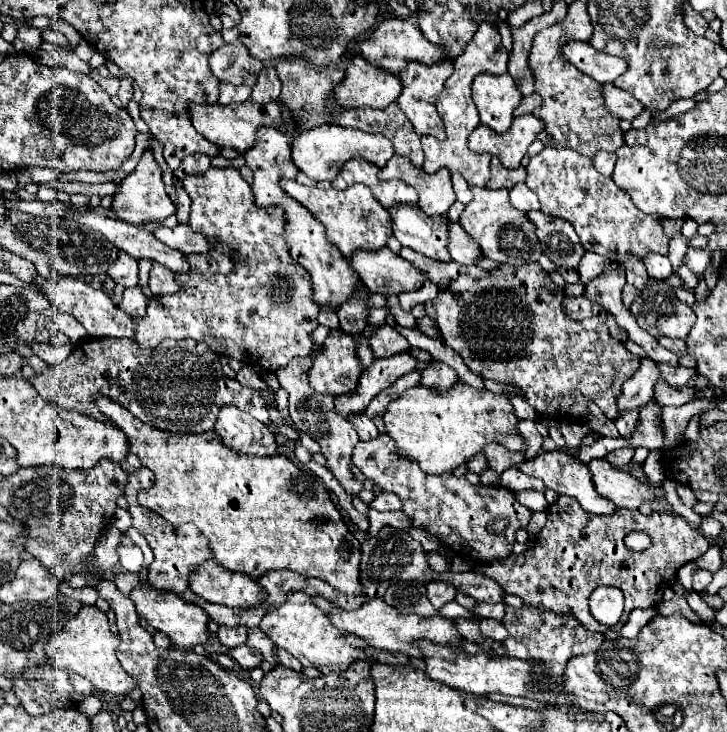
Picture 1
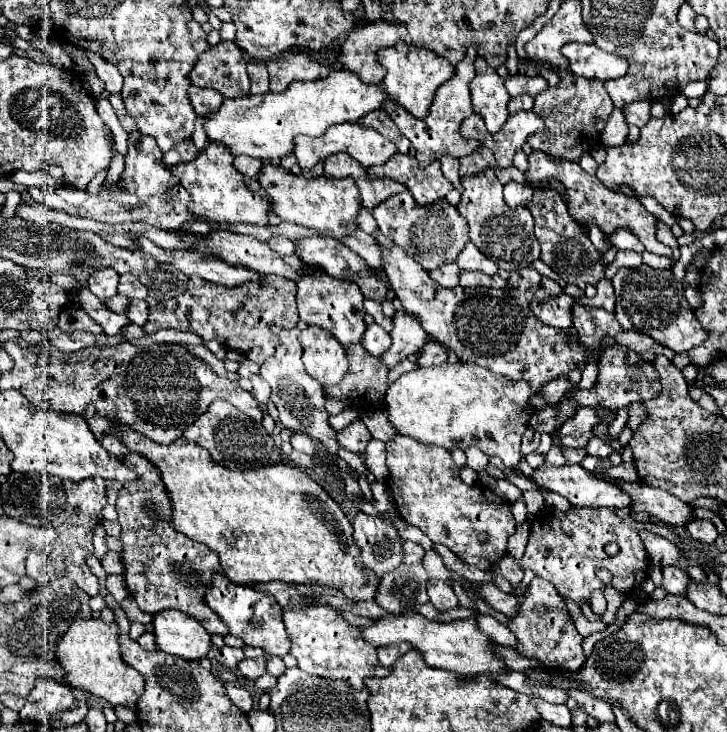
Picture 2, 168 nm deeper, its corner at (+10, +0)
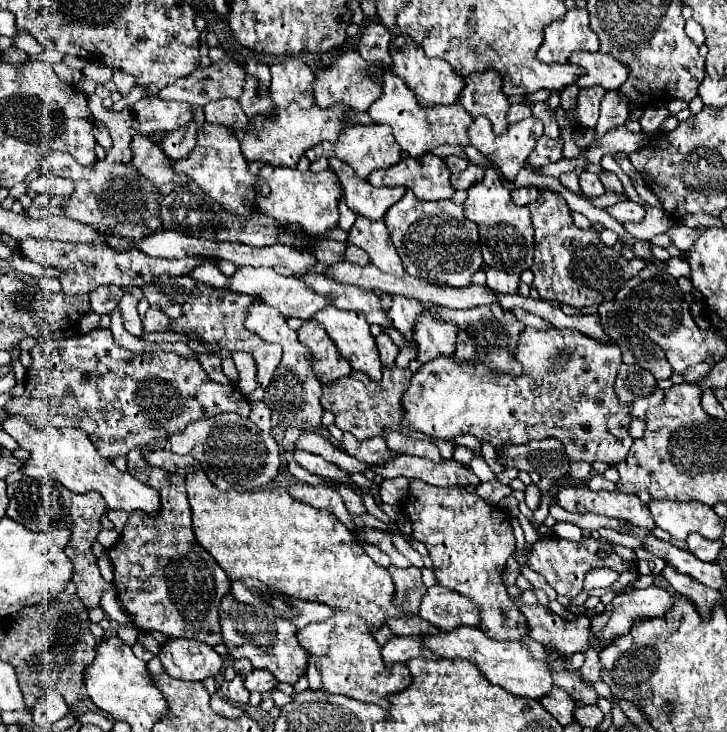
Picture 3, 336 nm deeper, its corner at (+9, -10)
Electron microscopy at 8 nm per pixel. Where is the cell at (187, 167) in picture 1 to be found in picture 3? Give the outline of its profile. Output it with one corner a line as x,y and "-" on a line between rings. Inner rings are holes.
190,123
188,127
180,127
176,131
170,131
164,137
160,147
170,161
180,161
186,155
190,155
190,151
194,149
196,135
198,135
198,127
196,127
196,123

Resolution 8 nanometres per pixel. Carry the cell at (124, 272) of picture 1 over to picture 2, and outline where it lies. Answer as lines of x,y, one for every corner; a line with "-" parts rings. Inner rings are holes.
101,269
89,277
89,289
99,297
99,299
109,299
117,293
119,285
119,275
113,269

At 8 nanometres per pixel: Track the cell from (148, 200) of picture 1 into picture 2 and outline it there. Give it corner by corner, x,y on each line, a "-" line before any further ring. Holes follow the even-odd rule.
133,131
129,135
129,151
121,185
145,203
149,197
165,193
165,189
171,189
175,183
177,179
163,165
163,153
157,149
157,143
149,135

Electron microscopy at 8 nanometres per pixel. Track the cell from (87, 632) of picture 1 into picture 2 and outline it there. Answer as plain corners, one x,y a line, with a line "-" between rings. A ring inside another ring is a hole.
101,619
77,621
69,627
65,637
61,637
57,645
57,657
59,663
67,669
67,679
75,689
89,691
97,697
103,697
111,705
125,705
135,711
135,705
145,691
145,681
137,669
121,659
119,633
121,631
117,623
107,625

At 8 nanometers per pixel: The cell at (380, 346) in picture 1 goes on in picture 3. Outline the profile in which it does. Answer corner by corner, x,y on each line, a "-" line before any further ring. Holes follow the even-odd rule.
380,333
376,337
376,345
378,345
378,353
380,353
380,359
386,367
392,367
394,365
394,359
398,355
398,347
394,345
394,341
386,335
386,333

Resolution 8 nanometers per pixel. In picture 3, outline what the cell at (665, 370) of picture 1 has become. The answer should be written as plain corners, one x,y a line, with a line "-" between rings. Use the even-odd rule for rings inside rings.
622,363
618,369
618,379
614,381
614,391
618,395
618,403
634,403
638,397
650,397
658,381
650,375
650,371
638,365

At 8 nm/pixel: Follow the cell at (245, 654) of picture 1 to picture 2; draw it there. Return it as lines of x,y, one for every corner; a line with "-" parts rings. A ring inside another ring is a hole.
265,657
245,659
245,661
241,661
241,665
239,665
239,673
241,673
245,679
255,681
255,679
259,679
261,675
265,675
265,671
267,671
265,665
267,665
267,659
265,659

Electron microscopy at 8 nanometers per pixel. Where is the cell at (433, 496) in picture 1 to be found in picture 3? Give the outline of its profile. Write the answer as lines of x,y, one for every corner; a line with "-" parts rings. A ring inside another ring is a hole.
410,479
410,491
402,505
412,523
412,537
426,545
430,559
434,561
438,583
466,595
472,603
478,603
478,609
482,611
480,629
490,639
498,641
526,637
526,621
510,601
502,583
504,565
516,545
510,515
502,507
486,503
482,497
460,485
434,487
422,479

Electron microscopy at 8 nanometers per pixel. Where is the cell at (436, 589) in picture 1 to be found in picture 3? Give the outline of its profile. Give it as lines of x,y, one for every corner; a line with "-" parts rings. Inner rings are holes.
440,585
430,587
422,597
420,617
428,619
442,631
452,631
460,625
478,627
480,623
478,607
470,599

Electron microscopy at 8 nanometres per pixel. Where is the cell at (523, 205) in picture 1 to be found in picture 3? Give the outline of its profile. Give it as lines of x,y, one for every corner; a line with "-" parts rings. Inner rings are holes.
520,187
512,191
512,201
516,205
528,205
534,199
538,199
538,189
536,187

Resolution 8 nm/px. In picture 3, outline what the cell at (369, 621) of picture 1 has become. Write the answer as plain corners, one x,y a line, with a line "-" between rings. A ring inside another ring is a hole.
456,627
452,633
438,633
438,635
426,635
426,649
430,649
434,655
442,659
468,659
474,661
480,673
492,683
498,685
518,697
530,697
538,699
550,693
552,689
552,675
548,671
548,665
542,661
532,659
526,645
520,641
496,641
486,637
478,627

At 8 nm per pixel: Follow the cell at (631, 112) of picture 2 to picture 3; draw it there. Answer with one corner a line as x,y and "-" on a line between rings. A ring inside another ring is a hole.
664,105
648,107
648,109
644,111
644,115
640,117
642,131
644,131
646,135
654,135
656,131
660,131
660,129
662,129
662,123
664,123
664,119
666,119
668,115
670,115
670,113
666,111
666,107
664,107

